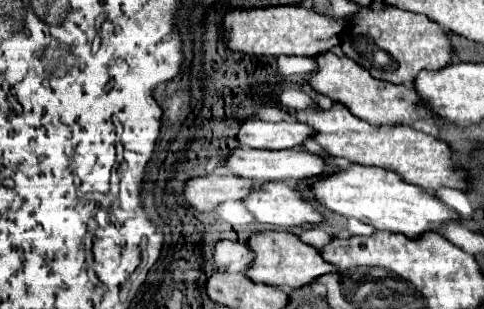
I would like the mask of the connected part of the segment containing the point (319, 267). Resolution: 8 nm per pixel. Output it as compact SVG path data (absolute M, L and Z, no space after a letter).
M262 231L262 233L254 233L254 235L250 235L246 245L254 253L254 259L252 259L250 267L244 271L246 277L254 279L258 283L280 287L286 293L296 289L296 287L302 287L306 283L312 283L316 277L320 277L324 273L334 273L336 271L330 263L326 263L322 259L318 249L302 243L296 235L286 233L286 231Z

